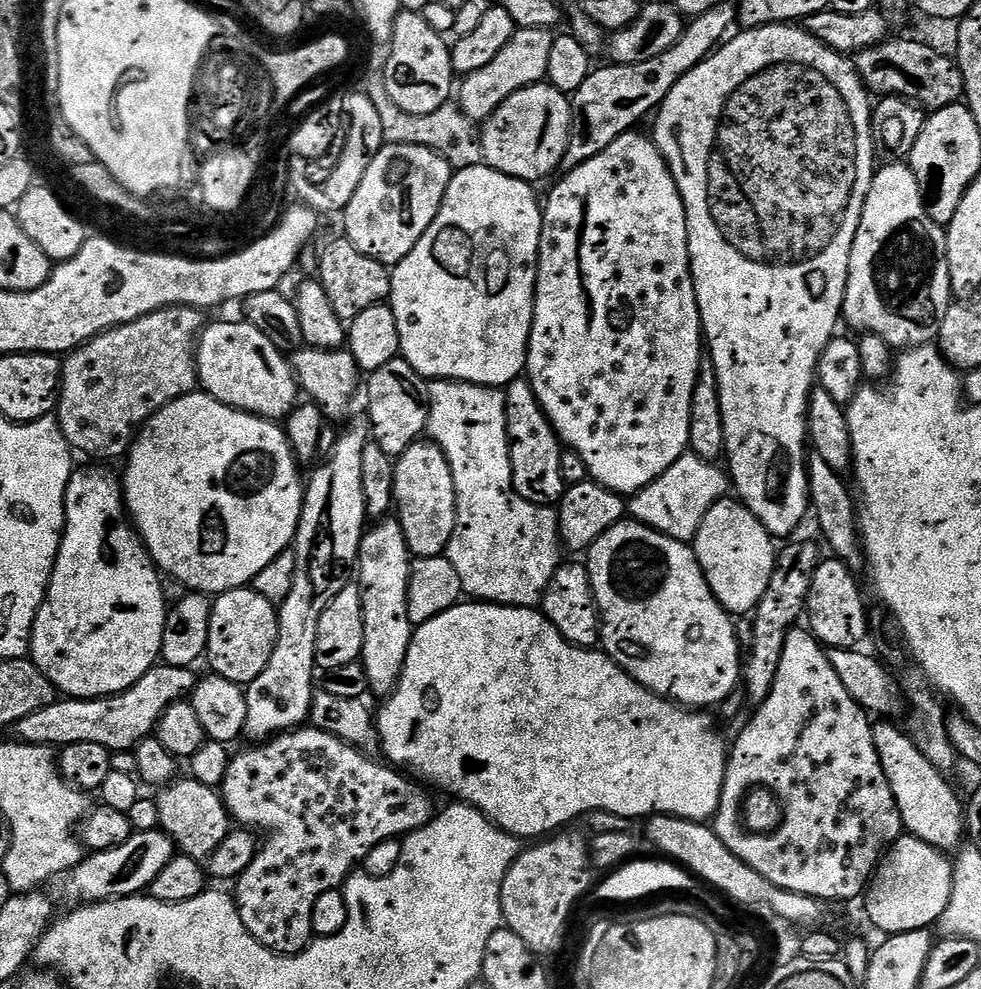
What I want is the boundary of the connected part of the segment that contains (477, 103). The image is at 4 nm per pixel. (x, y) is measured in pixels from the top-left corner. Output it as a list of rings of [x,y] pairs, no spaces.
[[[521,28],[502,46],[502,51],[494,57],[490,66],[482,66],[482,70],[474,70],[474,74],[463,77],[458,84],[458,108],[472,122],[483,122],[493,116],[514,94],[532,84],[539,84],[548,75],[550,66],[550,46],[554,36],[551,31],[538,28]]]

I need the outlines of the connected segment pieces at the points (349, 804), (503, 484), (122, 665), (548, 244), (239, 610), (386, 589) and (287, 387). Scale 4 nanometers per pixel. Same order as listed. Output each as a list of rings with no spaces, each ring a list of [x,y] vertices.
[[[311,726],[293,728],[291,732],[282,732],[278,736],[273,736],[270,740],[256,742],[248,747],[252,748],[238,753],[237,756],[235,753],[228,761],[228,769],[226,770],[226,776],[222,785],[224,805],[228,808],[229,817],[237,825],[249,830],[255,830],[257,833],[265,832],[268,835],[268,841],[265,844],[263,841],[259,845],[256,856],[250,862],[250,866],[246,866],[246,870],[240,875],[239,880],[235,881],[234,888],[236,888],[236,892],[234,891],[234,899],[236,901],[236,909],[242,918],[242,926],[246,926],[246,930],[250,930],[250,934],[259,944],[266,946],[271,952],[280,953],[282,956],[297,956],[314,939],[312,919],[314,918],[314,902],[317,898],[330,890],[340,888],[344,881],[353,872],[357,871],[358,866],[363,865],[366,854],[370,854],[370,850],[374,850],[374,846],[378,846],[387,840],[403,838],[409,832],[426,826],[430,823],[433,816],[436,815],[438,808],[437,805],[432,805],[431,798],[423,792],[425,789],[419,783],[413,782],[407,775],[397,771],[395,767],[389,766],[387,763],[384,763],[385,765],[379,764],[378,761],[371,760],[368,754],[365,754],[361,749],[354,748],[346,741]]]
[[[459,380],[431,381],[428,384],[426,432],[431,443],[438,445],[442,454],[446,454],[446,462],[454,474],[456,525],[446,555],[450,566],[458,570],[458,578],[464,587],[463,595],[476,602],[502,604],[505,608],[536,608],[544,599],[550,578],[562,563],[562,545],[556,527],[557,509],[526,502],[526,498],[514,490],[503,391]]]
[[[100,462],[89,463],[89,468],[77,467],[72,473],[70,482],[66,486],[66,498],[64,499],[64,535],[60,538],[60,549],[56,555],[56,565],[52,571],[52,577],[48,583],[48,592],[44,595],[42,606],[36,615],[36,621],[32,627],[32,642],[30,645],[30,659],[33,664],[50,678],[50,682],[56,688],[57,693],[73,700],[93,700],[99,696],[113,696],[138,682],[146,670],[155,668],[160,660],[160,651],[162,650],[162,634],[166,626],[169,605],[164,603],[162,586],[160,585],[161,573],[155,564],[152,563],[152,557],[149,556],[141,542],[140,536],[130,523],[128,509],[124,506],[124,489],[119,475],[111,472],[111,467],[105,466]]]
[[[629,130],[619,136],[606,150],[582,162],[577,168],[565,171],[543,205],[544,221],[540,235],[540,253],[536,263],[536,297],[534,318],[528,343],[526,379],[534,390],[546,418],[552,423],[556,437],[565,449],[571,450],[586,462],[589,477],[628,498],[654,483],[680,456],[689,451],[690,398],[694,398],[694,382],[700,373],[702,359],[702,329],[696,291],[692,281],[692,263],[688,257],[688,223],[678,186],[670,174],[664,156],[655,139],[639,136]]]
[[[235,588],[229,592],[219,593],[212,600],[210,614],[210,634],[206,661],[215,675],[226,678],[230,682],[247,686],[266,670],[266,662],[270,662],[270,654],[274,654],[274,646],[278,642],[278,626],[280,614],[277,605],[266,602],[262,594],[253,588]]]
[[[384,518],[367,529],[360,541],[358,572],[360,568],[360,593],[362,594],[362,622],[364,641],[360,660],[366,670],[368,692],[387,698],[392,695],[410,650],[414,625],[408,613],[408,575],[412,569],[406,538],[400,521]]]
[[[243,319],[224,320],[221,324],[209,323],[201,331],[196,346],[196,374],[198,384],[208,395],[213,396],[218,402],[222,402],[231,408],[237,408],[240,412],[248,412],[251,416],[260,416],[264,420],[283,421],[288,413],[298,403],[298,385],[296,376],[292,373],[289,357],[279,352],[258,330],[258,326],[245,322]]]

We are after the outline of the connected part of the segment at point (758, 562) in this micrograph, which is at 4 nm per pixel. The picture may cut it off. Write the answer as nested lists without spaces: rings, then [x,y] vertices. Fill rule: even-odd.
[[[721,498],[716,505],[700,520],[698,534],[691,541],[690,547],[696,551],[698,566],[702,566],[702,574],[710,586],[716,601],[729,614],[736,612],[755,613],[758,602],[762,602],[762,594],[770,586],[770,578],[774,574],[777,545],[774,538],[762,526],[754,514],[739,499]]]

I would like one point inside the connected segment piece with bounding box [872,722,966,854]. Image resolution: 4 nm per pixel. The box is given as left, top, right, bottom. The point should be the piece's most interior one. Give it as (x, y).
(928, 808)

